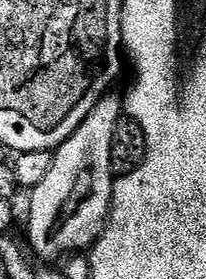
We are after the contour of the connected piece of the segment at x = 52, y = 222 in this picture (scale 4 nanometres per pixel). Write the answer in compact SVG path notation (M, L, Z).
M107 93L102 100L84 117L82 124L54 151L52 169L48 169L48 177L40 181L29 192L30 195L30 241L34 251L42 261L61 260L75 253L85 252L94 246L106 229L106 220L110 218L110 202L114 196L114 180L112 169L112 133L116 133L116 125L124 118L124 103L114 93Z

